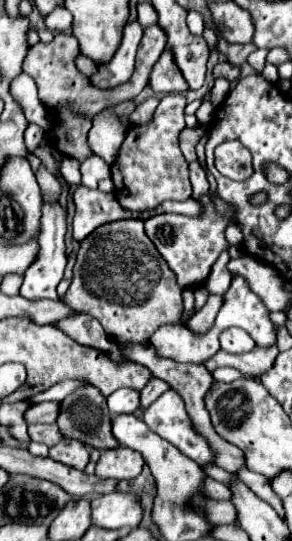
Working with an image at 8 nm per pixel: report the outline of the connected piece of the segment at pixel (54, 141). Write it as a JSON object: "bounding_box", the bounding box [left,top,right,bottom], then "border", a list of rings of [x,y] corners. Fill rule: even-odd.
{"bounding_box":[23,25,165,163],"border":[[[159,25],[147,27],[141,39],[141,47],[137,51],[137,63],[135,63],[135,73],[129,83],[119,85],[115,89],[97,89],[87,83],[87,77],[77,71],[75,67],[75,57],[79,53],[79,41],[69,35],[69,33],[55,33],[51,43],[37,43],[29,47],[29,53],[23,61],[23,71],[33,77],[39,89],[41,103],[47,107],[49,117],[55,119],[53,125],[47,129],[47,143],[51,149],[65,157],[73,157],[79,163],[83,163],[87,157],[91,157],[91,149],[87,145],[87,131],[91,129],[91,115],[97,115],[99,111],[107,109],[109,105],[117,105],[127,99],[135,99],[147,85],[151,77],[151,69],[157,63],[165,49],[165,33],[161,31]]]}

